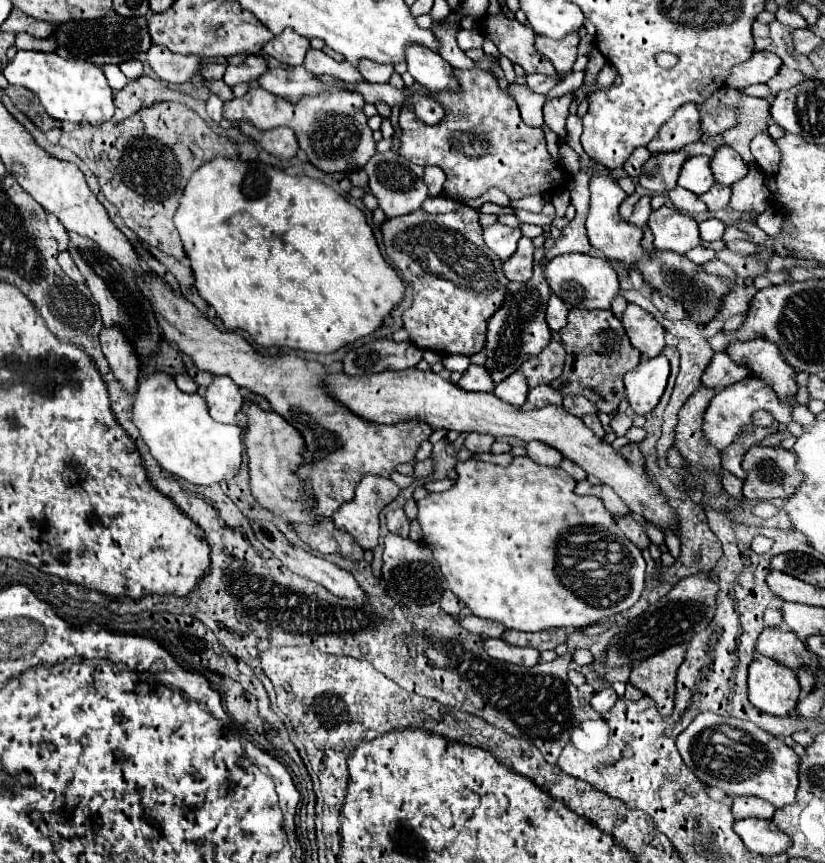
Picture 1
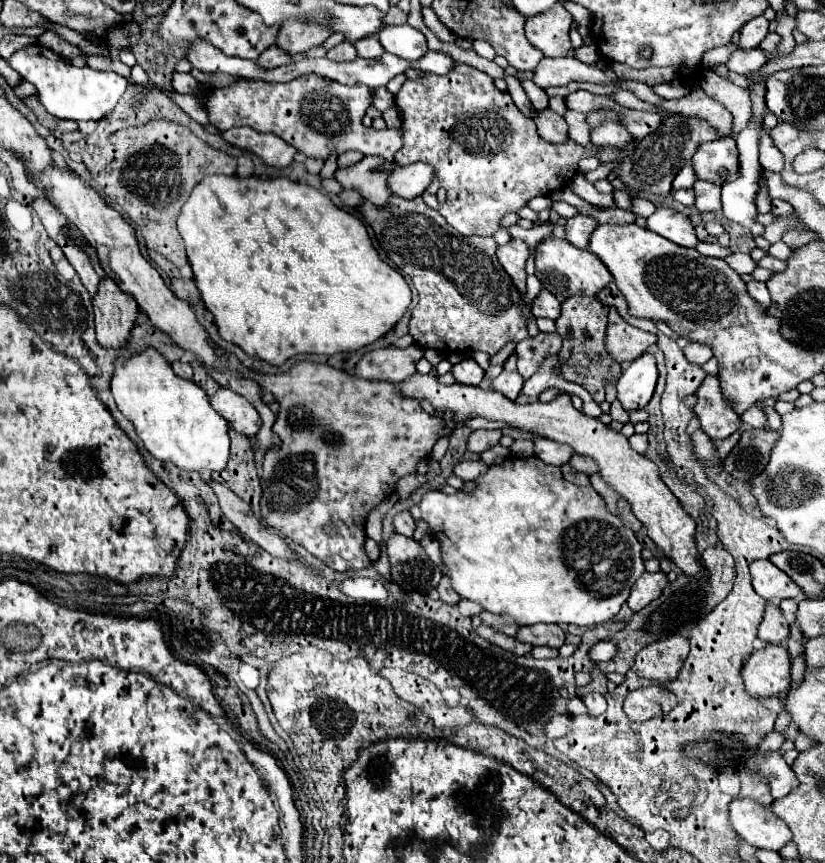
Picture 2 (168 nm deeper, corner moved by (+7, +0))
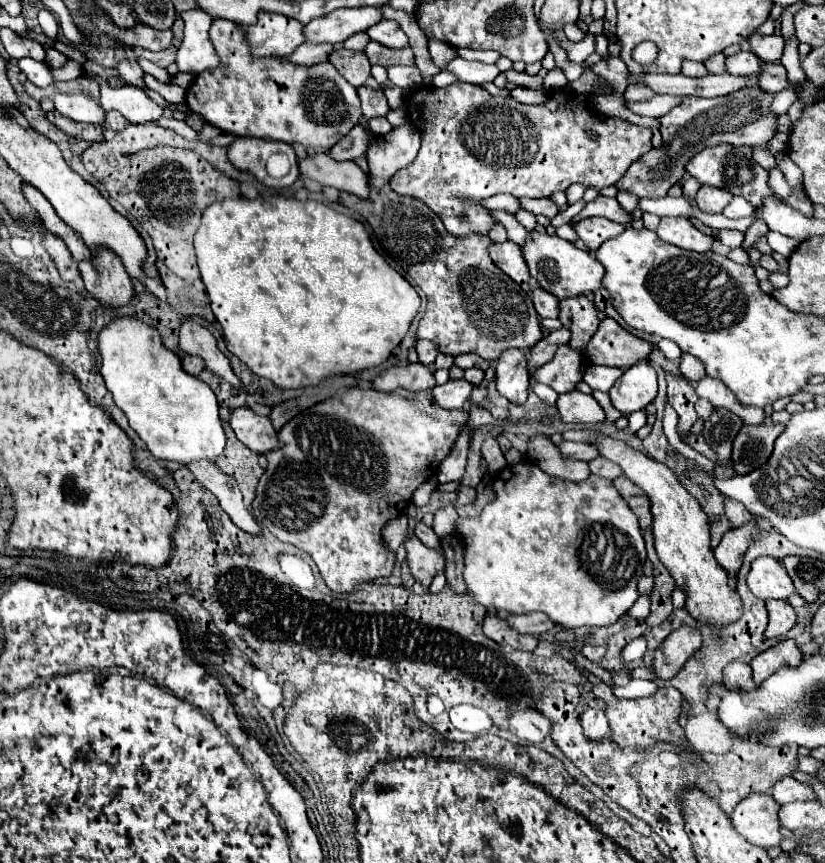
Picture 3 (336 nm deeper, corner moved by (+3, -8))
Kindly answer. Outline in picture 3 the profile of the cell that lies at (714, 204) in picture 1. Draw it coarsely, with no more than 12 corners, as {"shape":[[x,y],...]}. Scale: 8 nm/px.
{"shape":[[703,185],[697,207],[705,213],[721,213],[733,199],[725,189]]}

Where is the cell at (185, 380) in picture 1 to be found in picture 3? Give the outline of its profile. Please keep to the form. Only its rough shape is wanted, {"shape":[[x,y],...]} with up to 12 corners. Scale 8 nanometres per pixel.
{"shape":[[185,355],[181,365],[187,373],[197,377],[203,371],[199,357]]}

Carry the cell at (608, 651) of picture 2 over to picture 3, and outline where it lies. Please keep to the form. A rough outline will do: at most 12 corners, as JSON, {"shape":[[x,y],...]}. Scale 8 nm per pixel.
{"shape":[[643,637],[627,643],[621,661],[625,665],[643,659]]}

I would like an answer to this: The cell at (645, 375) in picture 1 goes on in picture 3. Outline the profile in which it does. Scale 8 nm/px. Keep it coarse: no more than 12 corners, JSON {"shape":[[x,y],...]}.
{"shape":[[649,361],[629,367],[609,391],[611,403],[631,415],[657,397]]}

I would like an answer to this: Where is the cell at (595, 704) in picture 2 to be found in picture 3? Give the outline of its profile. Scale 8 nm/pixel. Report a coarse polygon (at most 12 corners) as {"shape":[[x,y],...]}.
{"shape":[[603,709],[581,715],[585,737],[599,741],[609,733]]}

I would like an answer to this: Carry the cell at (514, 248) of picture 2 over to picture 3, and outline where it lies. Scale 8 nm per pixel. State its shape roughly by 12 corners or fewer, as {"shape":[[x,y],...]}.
{"shape":[[493,243],[489,253],[523,291],[529,269],[519,245]]}

